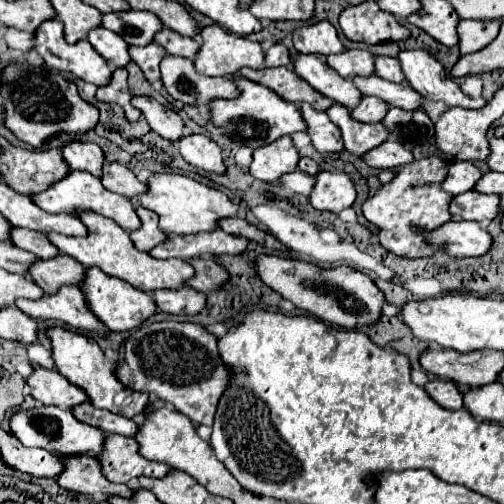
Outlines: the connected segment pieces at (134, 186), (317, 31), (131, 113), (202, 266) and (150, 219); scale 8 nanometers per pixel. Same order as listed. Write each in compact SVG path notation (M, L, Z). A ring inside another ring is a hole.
M107 161L103 165L103 175L101 175L101 181L103 181L103 187L113 191L113 193L119 193L123 197L133 197L133 195L139 195L143 193L145 185L137 181L137 177L121 163L117 161Z
M319 21L307 27L301 27L293 33L293 43L299 53L315 53L315 55L337 55L343 53L345 47L337 37L335 27L329 21Z
M115 69L111 83L105 87L99 87L97 99L103 103L121 105L125 109L125 115L129 121L139 121L139 117L141 117L141 111L131 105L133 95L129 93L129 85L127 85L127 69Z
M195 257L189 263L193 265L195 275L187 281L187 285L201 293L209 293L227 281L227 271L211 257Z
M137 207L135 209L139 219L141 219L141 229L131 231L131 241L135 243L135 247L139 251L151 251L155 245L159 245L159 241L165 241L167 235L157 227L159 217L155 217L155 213L151 213L145 207Z

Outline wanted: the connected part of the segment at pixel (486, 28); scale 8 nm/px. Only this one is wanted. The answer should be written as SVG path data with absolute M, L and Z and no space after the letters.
M461 21L459 23L459 47L461 53L477 53L487 47L499 33L501 21Z

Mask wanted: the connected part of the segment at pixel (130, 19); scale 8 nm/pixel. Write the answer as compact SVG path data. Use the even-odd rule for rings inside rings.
M129 11L103 15L103 27L123 35L129 45L149 45L165 25L149 11Z

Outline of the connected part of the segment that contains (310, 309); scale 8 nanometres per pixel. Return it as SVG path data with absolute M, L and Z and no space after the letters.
M259 255L255 259L255 271L265 285L269 285L281 297L289 299L295 307L319 317L321 321L327 321L331 325L345 327L345 329L359 329L361 325L375 323L385 303L383 293L377 289L371 277L347 265L323 269L299 259Z

